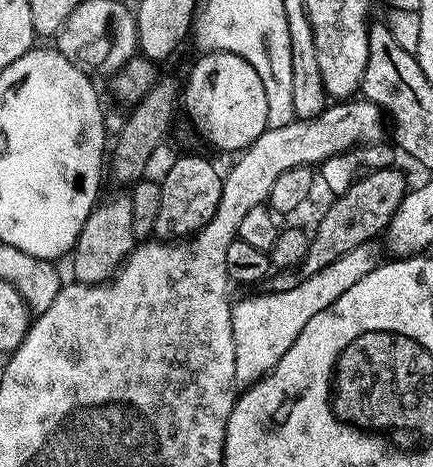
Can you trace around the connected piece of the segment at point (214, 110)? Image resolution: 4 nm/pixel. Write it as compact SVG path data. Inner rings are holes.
M214 52L213 54L200 54L197 62L193 64L192 71L188 74L188 83L185 81L182 86L182 106L188 109L188 118L196 125L196 130L212 146L220 150L233 150L239 152L262 132L267 130L269 125L266 120L266 92L262 89L262 80L258 80L258 72L242 56L234 56L230 52Z

